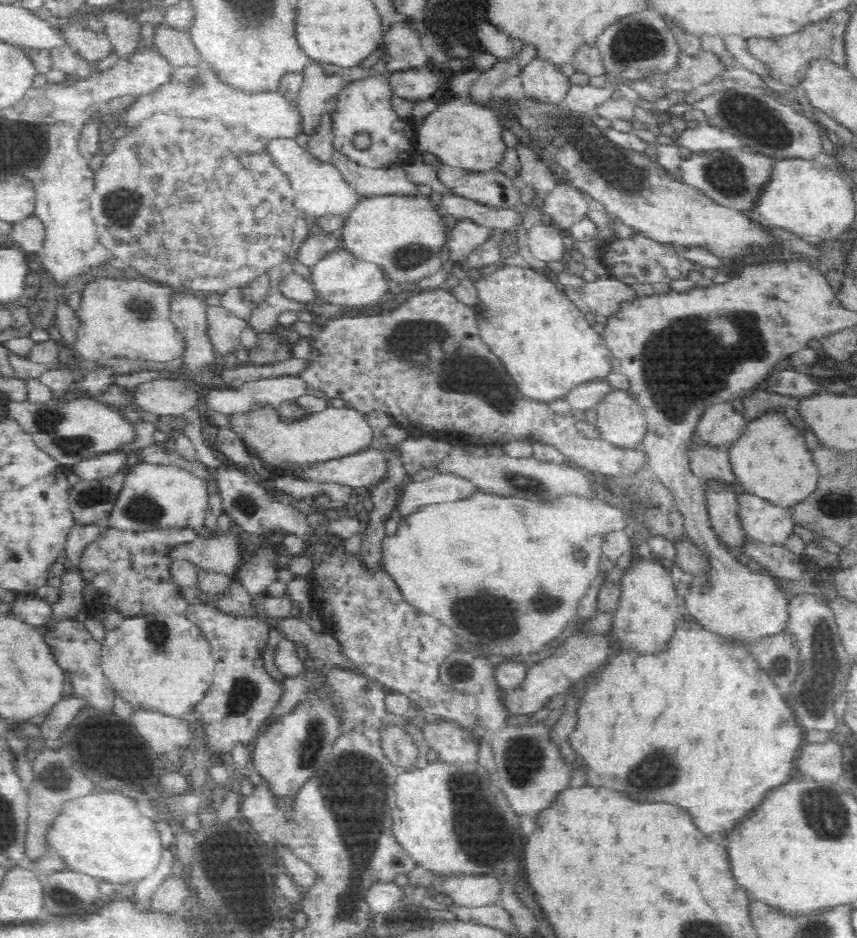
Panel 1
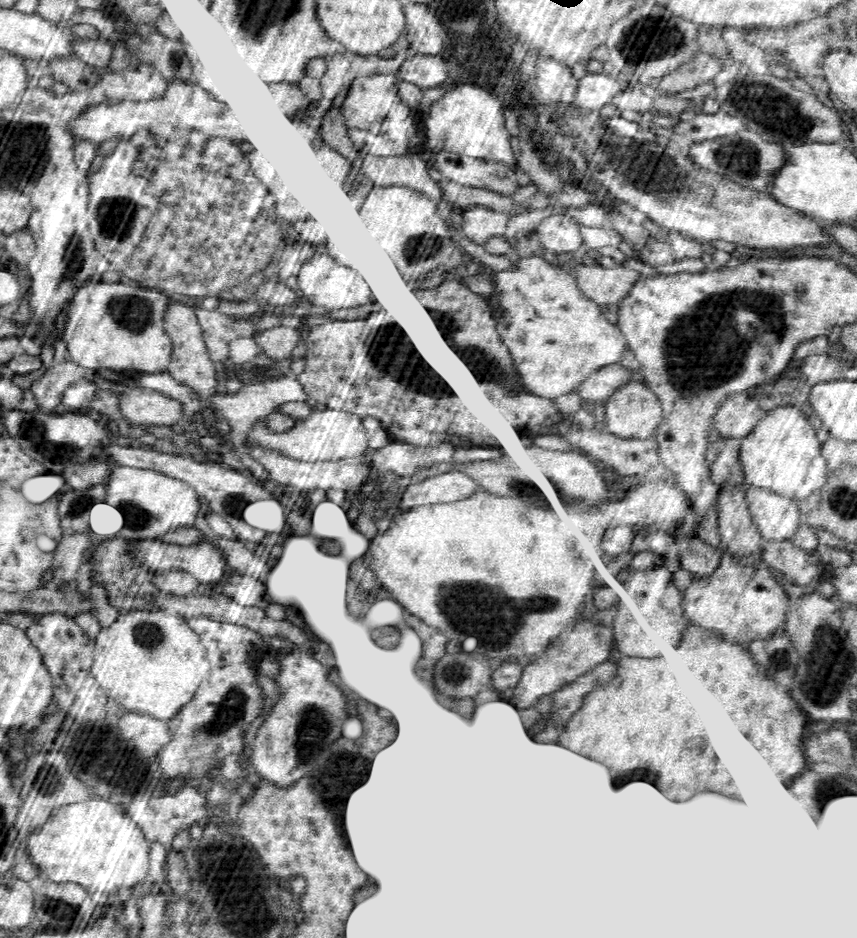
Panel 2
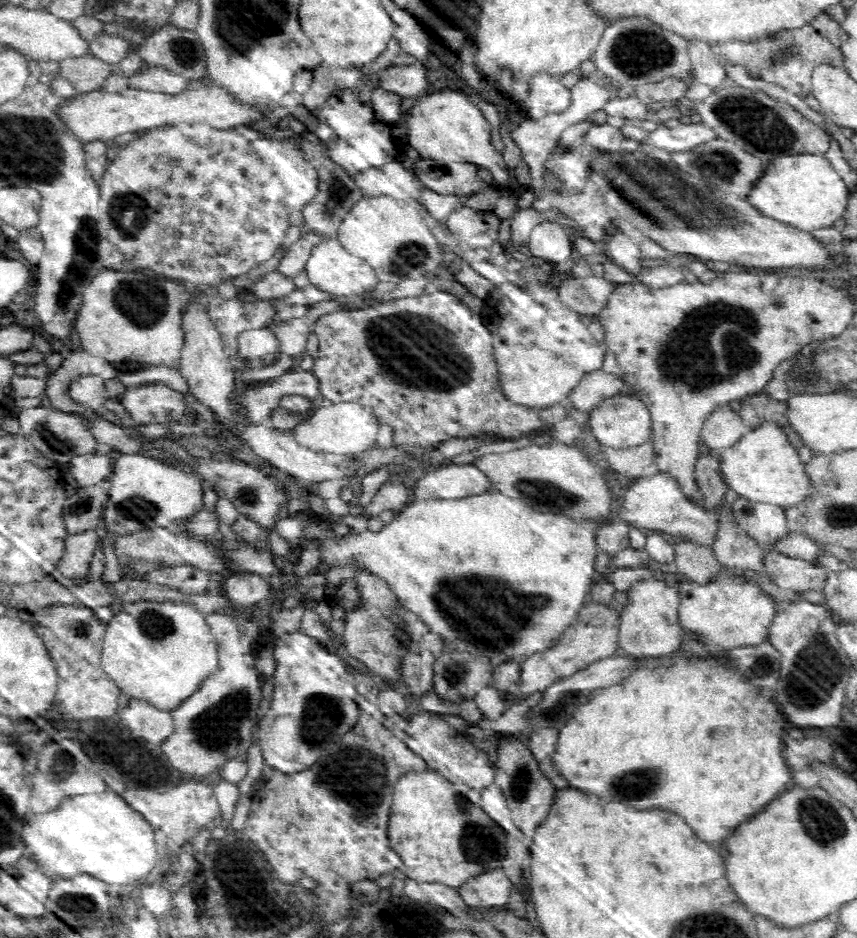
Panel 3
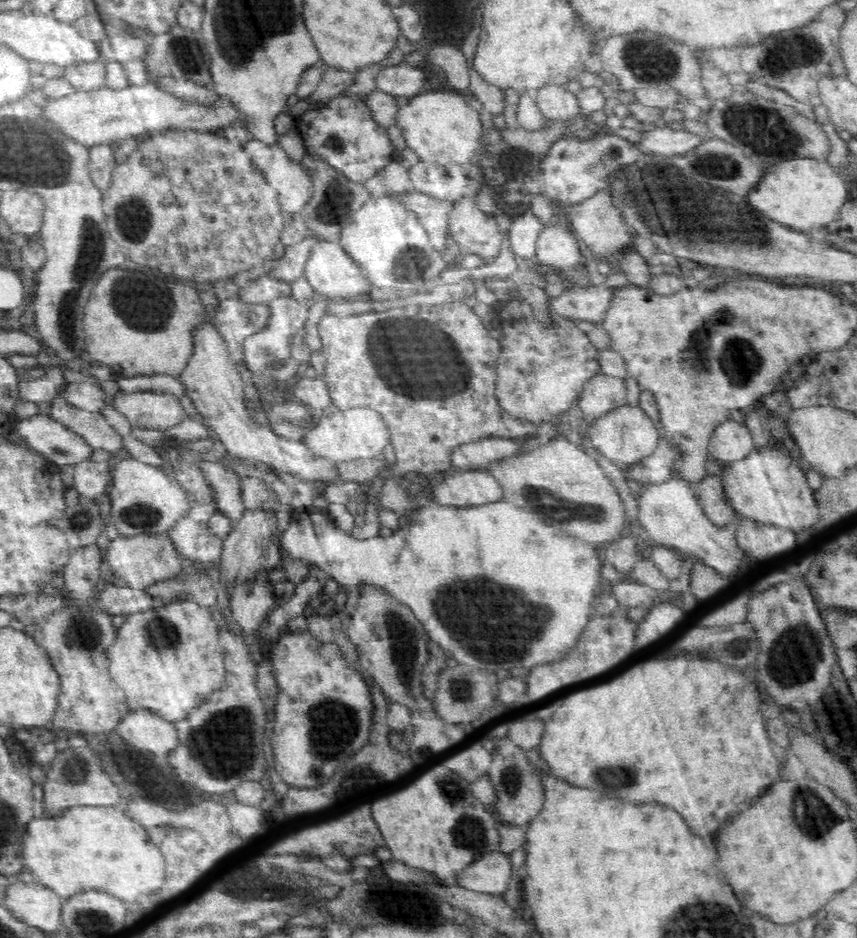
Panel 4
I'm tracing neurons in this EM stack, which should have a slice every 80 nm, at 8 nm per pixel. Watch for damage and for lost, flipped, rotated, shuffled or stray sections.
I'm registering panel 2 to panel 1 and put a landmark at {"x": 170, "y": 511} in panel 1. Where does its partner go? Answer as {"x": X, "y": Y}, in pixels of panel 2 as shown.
{"x": 161, "y": 517}

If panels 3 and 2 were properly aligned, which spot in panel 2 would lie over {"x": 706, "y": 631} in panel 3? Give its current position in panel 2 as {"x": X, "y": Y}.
{"x": 711, "y": 627}

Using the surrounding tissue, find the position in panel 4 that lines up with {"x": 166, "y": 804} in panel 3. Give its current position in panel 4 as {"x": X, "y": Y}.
{"x": 177, "y": 822}

